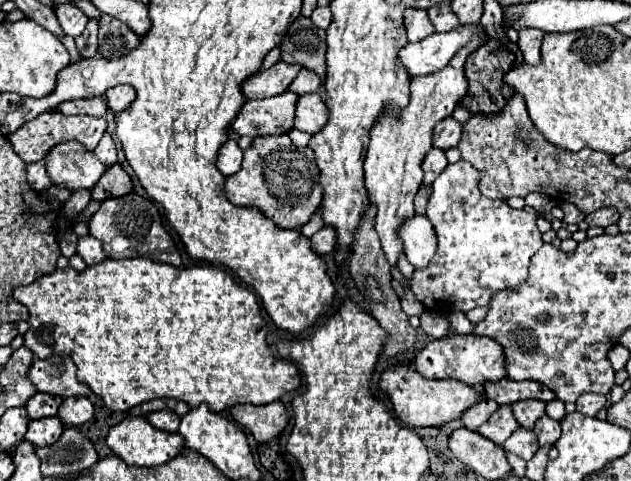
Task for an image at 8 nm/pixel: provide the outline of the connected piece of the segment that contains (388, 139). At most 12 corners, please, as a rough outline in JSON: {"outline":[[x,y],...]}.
{"outline":[[465,58],[411,78],[399,118],[381,116],[365,156],[369,206],[385,258],[403,256],[433,126],[467,92]]}

